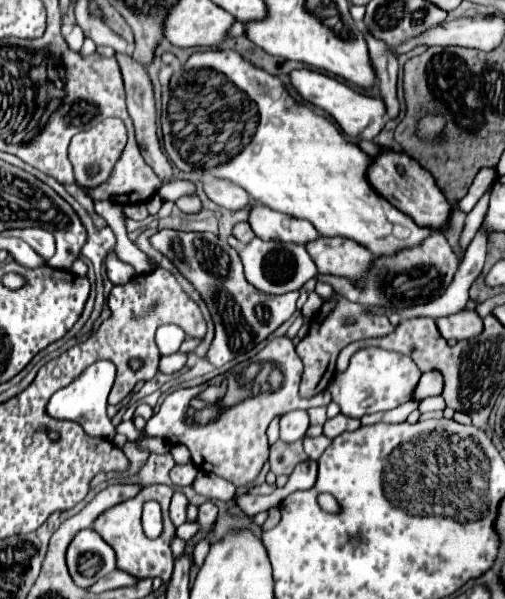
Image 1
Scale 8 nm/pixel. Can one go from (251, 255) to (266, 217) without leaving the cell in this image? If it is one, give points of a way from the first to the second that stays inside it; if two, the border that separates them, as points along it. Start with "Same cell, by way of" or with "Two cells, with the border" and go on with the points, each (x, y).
Two cells, with the border (255, 237), (258, 237), (260, 240), (265, 240), (266, 242), (276, 241), (297, 244), (299, 247), (306, 247)

